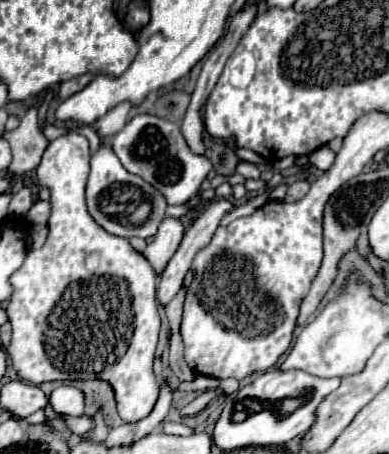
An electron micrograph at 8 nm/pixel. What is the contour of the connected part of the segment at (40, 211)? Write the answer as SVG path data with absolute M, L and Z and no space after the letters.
M38 200L35 202L27 213L26 219L32 224L47 224L51 213L49 201Z

